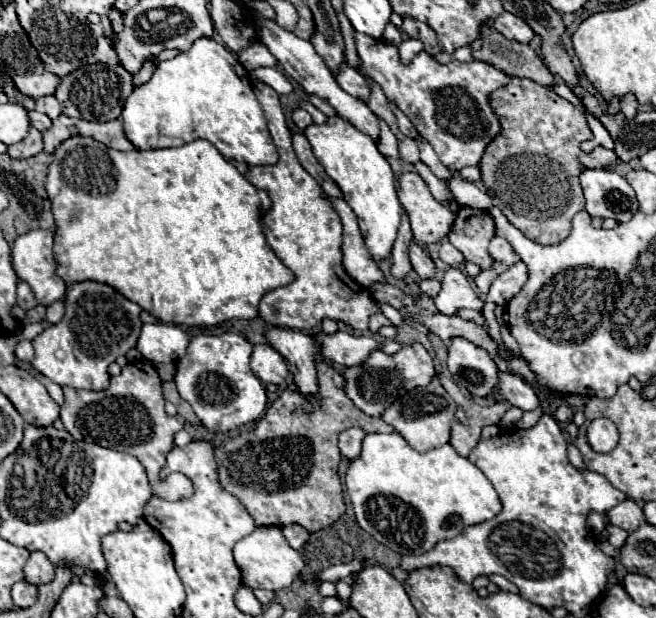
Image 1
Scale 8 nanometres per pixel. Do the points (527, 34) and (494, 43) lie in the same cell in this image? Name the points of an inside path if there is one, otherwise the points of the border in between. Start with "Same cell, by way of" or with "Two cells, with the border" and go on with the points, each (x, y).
Two cells, with the border (494, 19), (493, 27), (495, 33), (500, 33), (504, 38), (507, 38), (508, 40), (514, 42), (519, 42), (523, 45), (529, 44)

